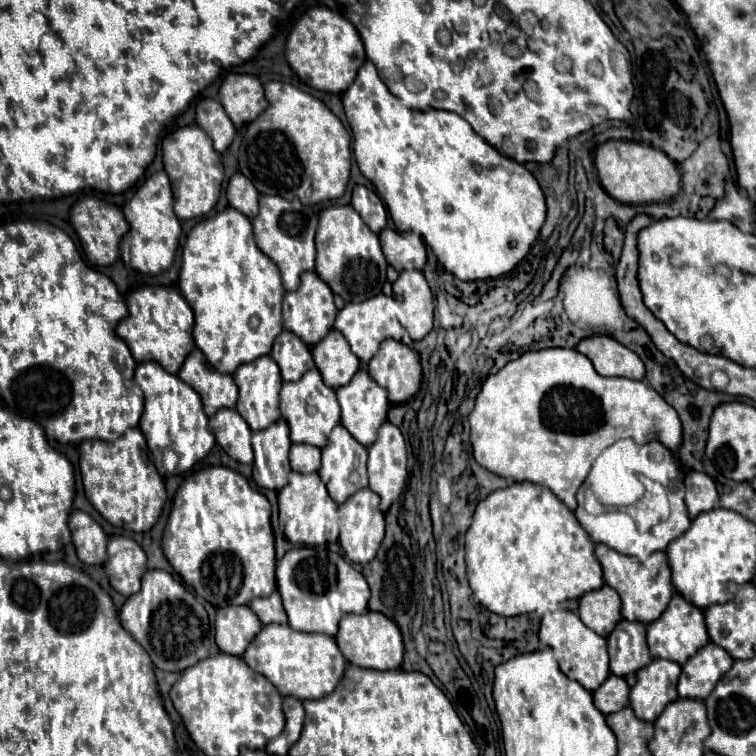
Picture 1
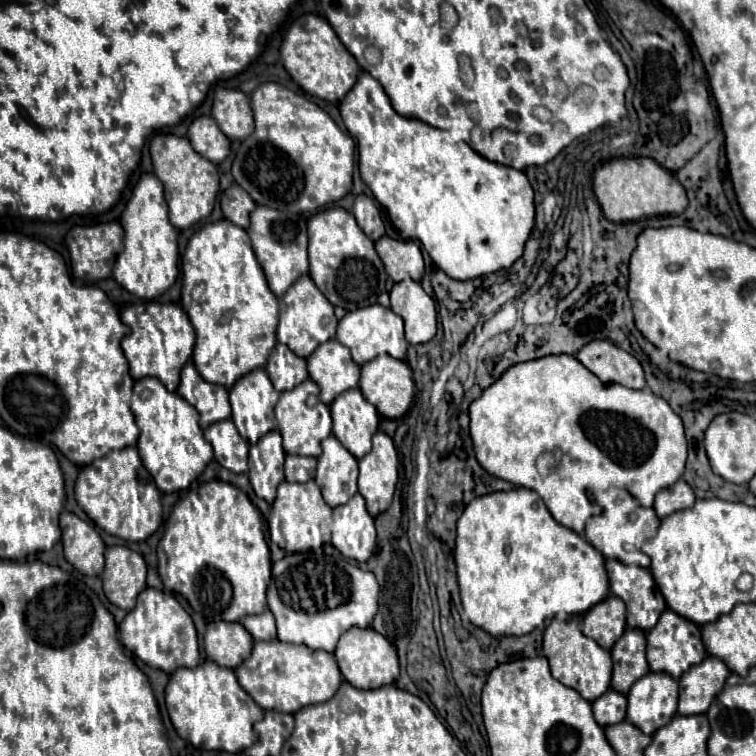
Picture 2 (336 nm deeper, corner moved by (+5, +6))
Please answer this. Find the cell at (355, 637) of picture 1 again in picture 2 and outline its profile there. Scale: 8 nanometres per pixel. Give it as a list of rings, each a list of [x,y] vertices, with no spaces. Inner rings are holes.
[[[348,630],[344,638],[340,638],[338,648],[334,652],[336,662],[340,666],[340,672],[346,682],[350,682],[358,690],[372,690],[380,686],[388,686],[396,682],[400,668],[398,668],[398,654],[396,648],[376,630]]]

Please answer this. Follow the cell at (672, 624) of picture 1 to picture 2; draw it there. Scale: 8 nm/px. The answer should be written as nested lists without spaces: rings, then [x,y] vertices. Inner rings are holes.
[[[664,610],[664,614],[660,614],[660,622],[646,632],[646,658],[650,664],[652,672],[664,672],[668,676],[672,676],[674,680],[678,680],[688,668],[700,664],[706,658],[706,650],[702,644],[702,636],[700,636],[700,626],[696,626],[694,622],[688,622],[686,618],[680,618],[676,612],[672,610]]]

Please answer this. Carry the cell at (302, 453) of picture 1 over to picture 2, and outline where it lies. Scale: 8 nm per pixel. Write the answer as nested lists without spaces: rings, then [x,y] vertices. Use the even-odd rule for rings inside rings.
[[[286,456],[286,480],[308,482],[316,474],[316,458],[312,456]]]

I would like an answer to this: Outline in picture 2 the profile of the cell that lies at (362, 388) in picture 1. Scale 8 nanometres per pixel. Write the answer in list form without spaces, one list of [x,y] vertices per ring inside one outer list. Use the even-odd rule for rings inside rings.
[[[360,388],[346,390],[332,402],[332,434],[354,456],[362,458],[370,450],[370,440],[378,432],[380,416],[376,408],[360,394]]]

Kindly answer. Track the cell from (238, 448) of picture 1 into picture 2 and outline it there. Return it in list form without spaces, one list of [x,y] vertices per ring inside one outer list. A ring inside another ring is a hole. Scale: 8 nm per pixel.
[[[232,420],[216,422],[204,430],[204,438],[214,448],[214,458],[230,472],[248,472],[248,442],[240,438]]]

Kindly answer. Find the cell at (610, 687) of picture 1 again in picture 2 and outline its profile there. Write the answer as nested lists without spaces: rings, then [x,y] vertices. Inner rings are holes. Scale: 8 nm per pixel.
[[[608,690],[598,700],[592,702],[592,710],[594,710],[596,722],[602,728],[618,724],[626,718],[626,696],[616,694],[616,690]]]

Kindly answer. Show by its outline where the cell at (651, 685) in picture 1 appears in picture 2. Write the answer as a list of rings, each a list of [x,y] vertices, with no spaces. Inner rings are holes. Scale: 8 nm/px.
[[[646,674],[636,680],[628,692],[626,720],[652,736],[660,726],[666,726],[678,706],[678,682],[668,674]]]

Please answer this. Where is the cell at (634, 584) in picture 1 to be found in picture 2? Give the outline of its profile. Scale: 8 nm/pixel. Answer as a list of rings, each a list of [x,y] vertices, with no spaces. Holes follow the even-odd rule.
[[[606,562],[610,576],[610,594],[618,596],[628,608],[628,628],[648,632],[666,610],[666,602],[646,568]]]

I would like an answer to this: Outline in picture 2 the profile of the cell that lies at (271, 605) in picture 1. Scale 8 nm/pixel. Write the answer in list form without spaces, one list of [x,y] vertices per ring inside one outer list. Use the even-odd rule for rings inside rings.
[[[270,610],[254,616],[246,616],[242,620],[242,626],[250,632],[254,642],[270,642],[276,640],[276,622]]]

